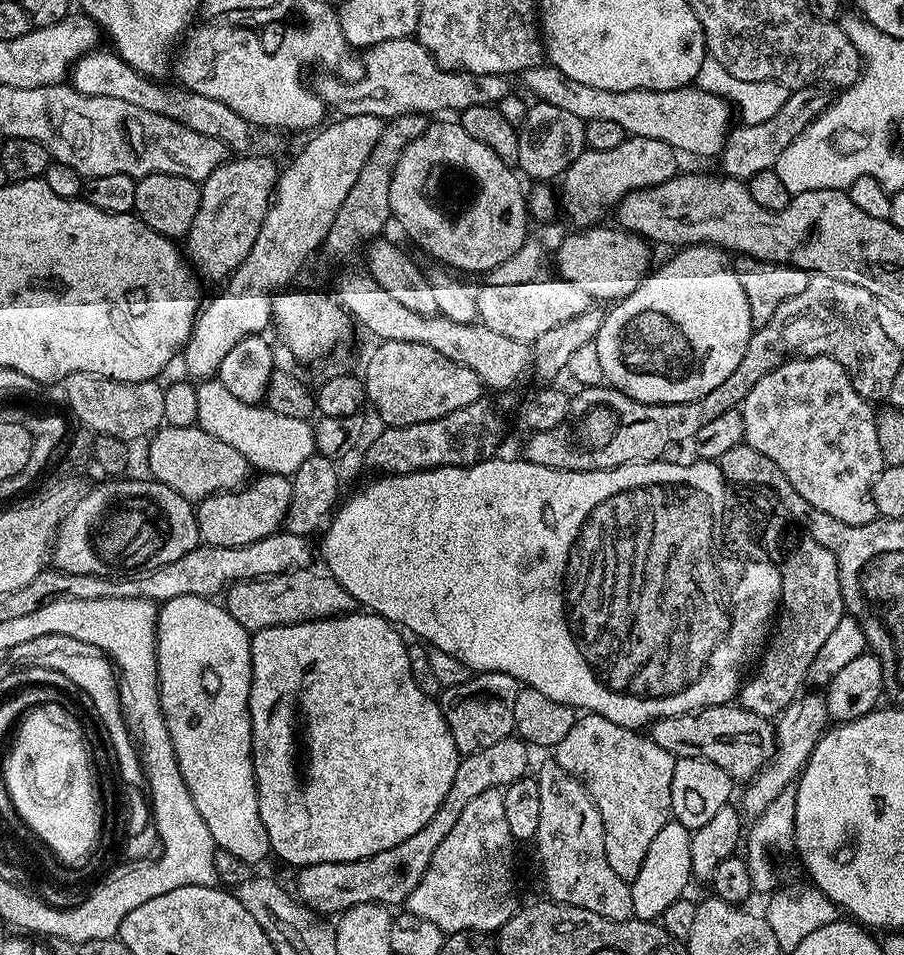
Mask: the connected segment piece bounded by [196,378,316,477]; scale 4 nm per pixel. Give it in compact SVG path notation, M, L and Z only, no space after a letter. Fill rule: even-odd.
M219 378L199 381L196 384L196 393L198 394L196 424L202 430L206 430L206 434L214 434L214 438L222 442L230 442L248 459L253 469L260 468L256 470L291 477L292 473L298 470L298 466L302 466L302 462L306 462L306 458L310 458L316 452L316 429L307 420L289 418L286 414L274 414L274 410L260 404L238 402L238 398L234 398L234 394L230 394L230 390L222 386Z

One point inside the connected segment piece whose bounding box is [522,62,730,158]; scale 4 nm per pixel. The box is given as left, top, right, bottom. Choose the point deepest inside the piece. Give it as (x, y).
(690, 119)

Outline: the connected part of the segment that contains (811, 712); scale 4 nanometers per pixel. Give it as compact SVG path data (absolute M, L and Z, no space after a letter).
M821 693L800 694L783 709L777 717L774 731L776 733L776 748L770 759L760 771L743 788L742 804L743 815L750 820L756 819L765 812L766 807L778 798L778 794L789 787L800 772L804 764L812 756L813 748L827 729L830 717L826 710L824 697Z

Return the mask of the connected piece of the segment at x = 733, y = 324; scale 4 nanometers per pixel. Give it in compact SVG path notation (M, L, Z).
M711 244L684 246L677 252L680 253L677 256L670 257L657 272L655 269L651 274L645 276L644 281L625 300L615 301L609 307L612 309L603 313L604 321L594 341L598 350L598 362L602 362L604 380L611 387L620 392L625 392L627 396L634 398L638 402L646 402L647 404L681 404L682 402L702 399L706 394L710 394L710 390L714 390L714 386L718 386L721 382L726 382L726 378L730 378L730 374L734 374L734 370L738 370L738 362L742 362L742 354L746 354L746 346L750 342L754 331L752 319L750 318L750 302L746 302L746 293L742 290L740 274L730 263L730 260L727 260L729 257L721 249Z

